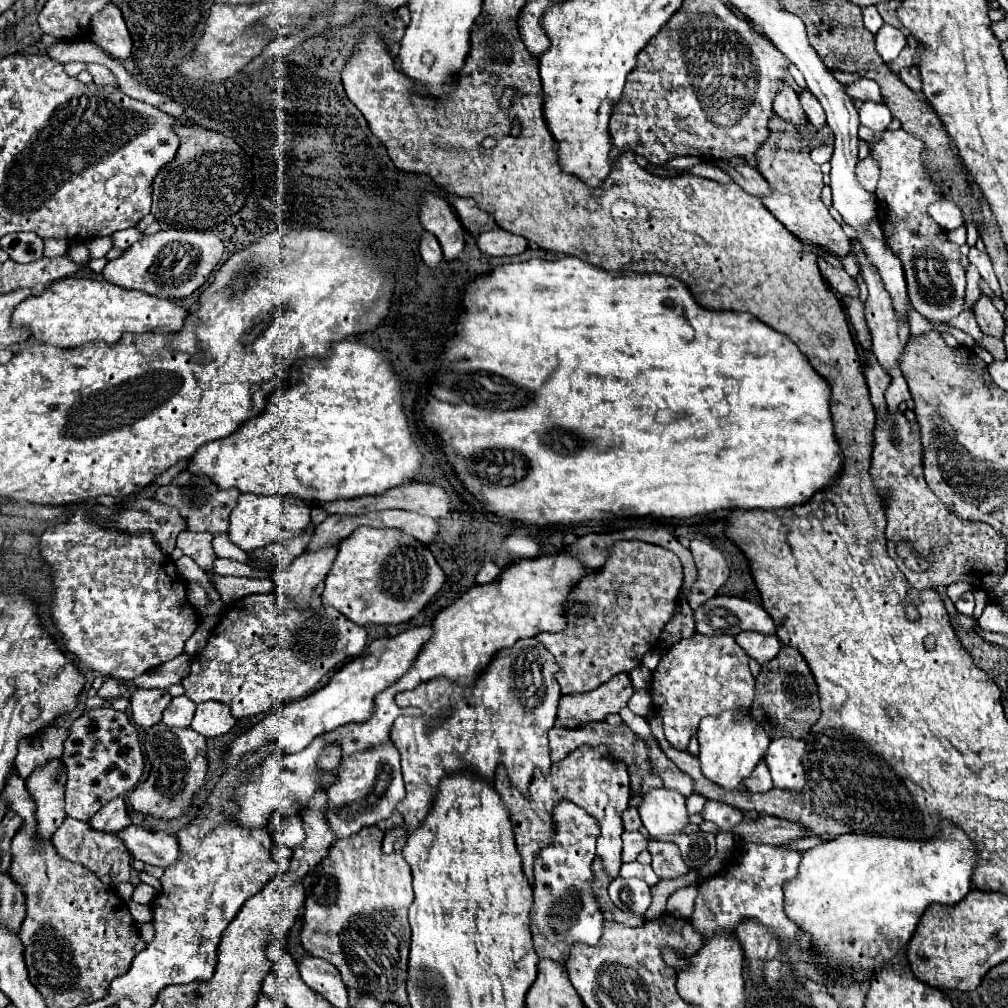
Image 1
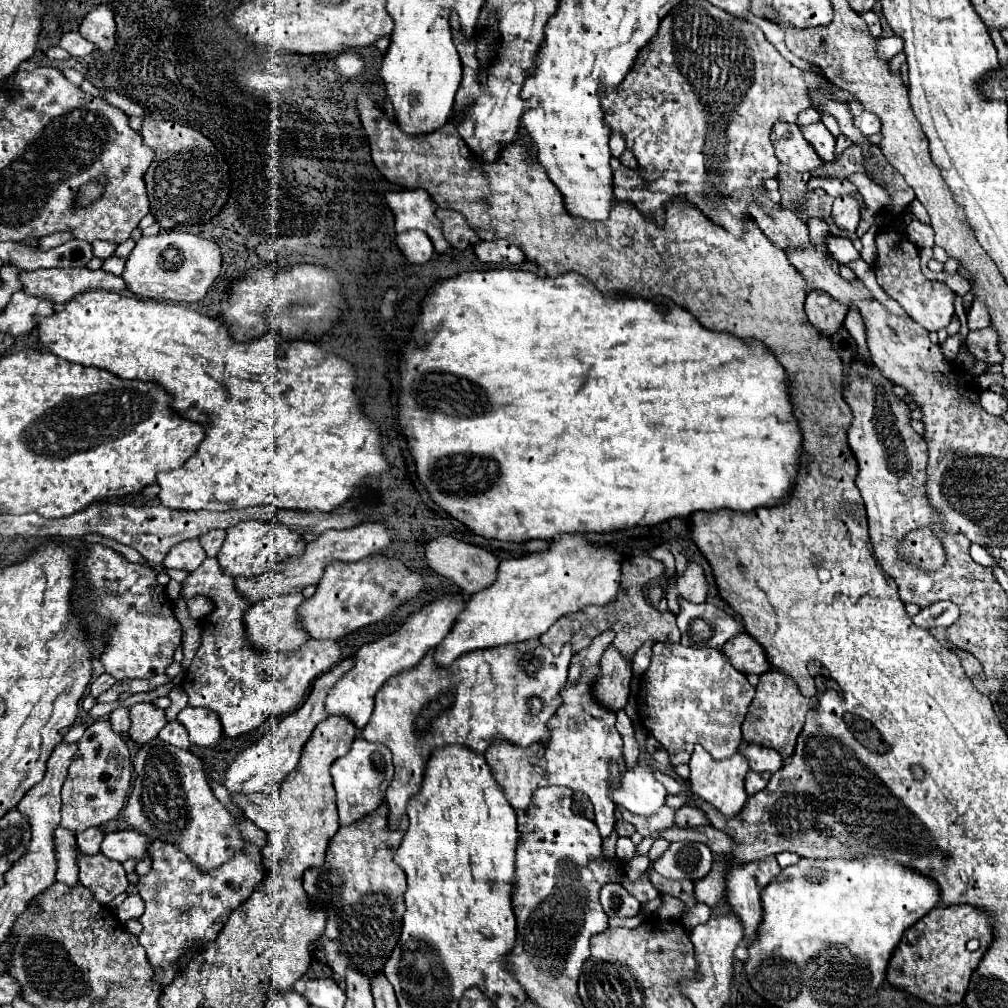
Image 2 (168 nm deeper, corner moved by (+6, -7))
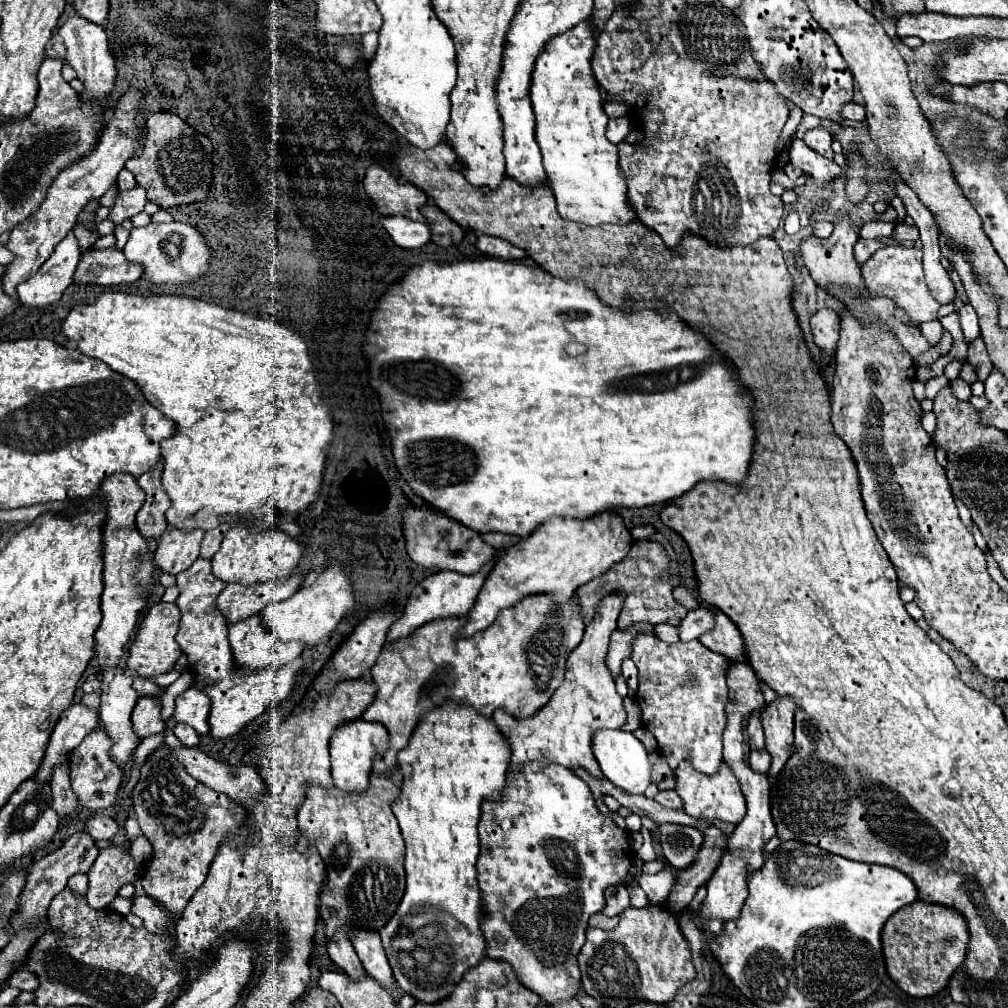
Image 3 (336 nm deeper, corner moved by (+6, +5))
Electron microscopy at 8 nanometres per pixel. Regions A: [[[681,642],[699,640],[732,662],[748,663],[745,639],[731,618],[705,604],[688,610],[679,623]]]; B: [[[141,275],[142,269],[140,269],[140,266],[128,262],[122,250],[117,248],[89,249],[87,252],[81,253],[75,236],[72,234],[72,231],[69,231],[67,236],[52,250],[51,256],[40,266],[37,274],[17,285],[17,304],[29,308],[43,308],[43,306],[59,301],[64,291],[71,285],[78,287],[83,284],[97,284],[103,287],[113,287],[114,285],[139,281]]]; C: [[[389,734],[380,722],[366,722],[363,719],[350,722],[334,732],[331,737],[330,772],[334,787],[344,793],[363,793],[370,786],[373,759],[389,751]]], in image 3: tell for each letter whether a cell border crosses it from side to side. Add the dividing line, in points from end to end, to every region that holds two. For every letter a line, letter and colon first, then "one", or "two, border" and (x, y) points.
A: two, border (713, 609), (713, 628), (710, 632), (705, 632), (698, 639)
B: two, border (81, 253), (71, 274), (71, 282), (73, 284)
C: one

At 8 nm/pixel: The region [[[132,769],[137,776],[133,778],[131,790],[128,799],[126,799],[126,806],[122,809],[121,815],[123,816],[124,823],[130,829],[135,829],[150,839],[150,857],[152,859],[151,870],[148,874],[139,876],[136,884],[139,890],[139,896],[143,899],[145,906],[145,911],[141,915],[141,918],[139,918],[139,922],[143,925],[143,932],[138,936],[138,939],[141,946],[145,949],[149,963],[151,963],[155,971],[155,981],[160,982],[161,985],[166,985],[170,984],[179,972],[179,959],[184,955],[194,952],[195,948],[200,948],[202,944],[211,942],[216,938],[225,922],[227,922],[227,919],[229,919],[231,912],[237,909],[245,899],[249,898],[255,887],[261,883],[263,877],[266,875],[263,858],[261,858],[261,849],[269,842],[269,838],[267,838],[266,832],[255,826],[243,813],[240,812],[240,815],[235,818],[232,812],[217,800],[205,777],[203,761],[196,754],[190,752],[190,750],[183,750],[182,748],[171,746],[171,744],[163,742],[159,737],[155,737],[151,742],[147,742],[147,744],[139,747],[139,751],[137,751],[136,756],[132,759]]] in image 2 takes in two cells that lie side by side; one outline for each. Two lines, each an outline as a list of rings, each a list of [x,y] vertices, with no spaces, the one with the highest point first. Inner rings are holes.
[[[155,737],[139,747],[132,769],[137,776],[121,813],[130,829],[141,832],[150,841],[174,844],[204,873],[244,853],[246,840],[240,823],[214,796],[205,777],[204,763],[196,754]]]
[[[241,812],[236,820],[239,821],[243,839],[246,840],[244,853],[230,858],[222,865],[219,865],[216,870],[210,870],[210,872],[206,873],[201,872],[195,866],[195,863],[183,851],[176,848],[174,844],[168,844],[168,842],[161,840],[150,841],[151,870],[148,874],[139,876],[136,884],[139,896],[143,899],[145,906],[145,911],[139,918],[139,922],[143,925],[143,932],[138,936],[138,939],[155,971],[154,979],[160,982],[161,985],[172,982],[179,972],[178,963],[182,956],[189,955],[189,953],[195,951],[195,948],[200,948],[202,944],[211,942],[216,938],[227,919],[229,919],[231,912],[237,909],[245,899],[249,898],[249,895],[252,894],[255,887],[261,883],[266,875],[263,858],[261,858],[261,849],[269,842],[266,832],[260,830]]]

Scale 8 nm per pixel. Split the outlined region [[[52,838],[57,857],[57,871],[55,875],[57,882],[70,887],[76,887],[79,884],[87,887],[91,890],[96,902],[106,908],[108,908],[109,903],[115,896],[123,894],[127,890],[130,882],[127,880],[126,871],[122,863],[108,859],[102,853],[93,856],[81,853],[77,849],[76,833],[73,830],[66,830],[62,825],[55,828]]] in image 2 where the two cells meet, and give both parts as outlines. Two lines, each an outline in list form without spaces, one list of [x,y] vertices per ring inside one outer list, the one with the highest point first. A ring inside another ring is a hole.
[[[59,825],[53,831],[52,838],[57,857],[56,881],[66,884],[66,886],[76,887],[80,884],[79,868],[76,860],[78,852],[76,833]]]
[[[77,852],[79,881],[92,892],[100,906],[108,908],[111,900],[123,894],[130,885],[122,863],[108,859],[102,853],[93,856]]]

